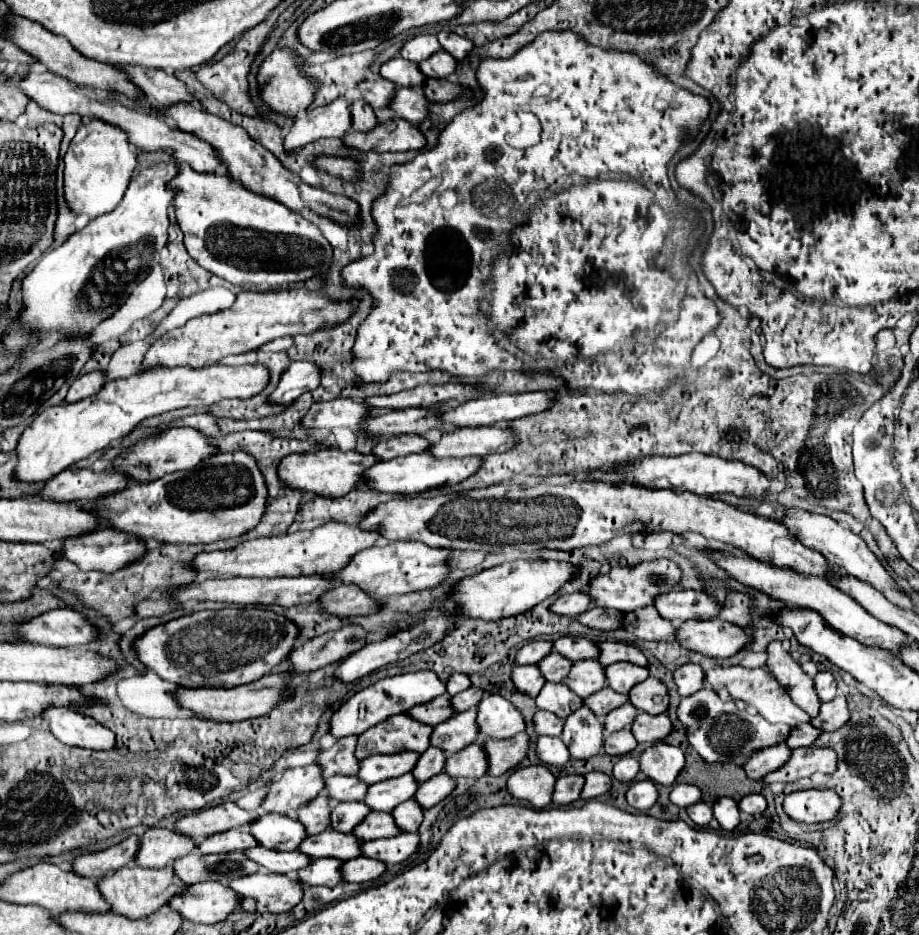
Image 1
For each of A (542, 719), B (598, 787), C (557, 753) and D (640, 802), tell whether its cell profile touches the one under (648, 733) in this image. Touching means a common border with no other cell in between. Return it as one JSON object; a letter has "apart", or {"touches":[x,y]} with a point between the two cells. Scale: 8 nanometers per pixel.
{"A":"apart","B":"apart","C":"apart","D":"apart"}

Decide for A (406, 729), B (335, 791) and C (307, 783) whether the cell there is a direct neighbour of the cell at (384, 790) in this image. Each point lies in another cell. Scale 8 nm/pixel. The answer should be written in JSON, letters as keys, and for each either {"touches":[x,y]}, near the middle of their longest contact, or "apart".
{"A":"apart","B":{"touches":[365,792]},"C":"apart"}

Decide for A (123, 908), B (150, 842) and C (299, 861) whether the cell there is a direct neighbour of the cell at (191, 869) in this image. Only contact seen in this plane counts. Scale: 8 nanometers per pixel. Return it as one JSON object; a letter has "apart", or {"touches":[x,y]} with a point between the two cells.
{"A":{"touches":[177,876]},"B":{"touches":[182,855]},"C":{"touches":[250,859]}}

